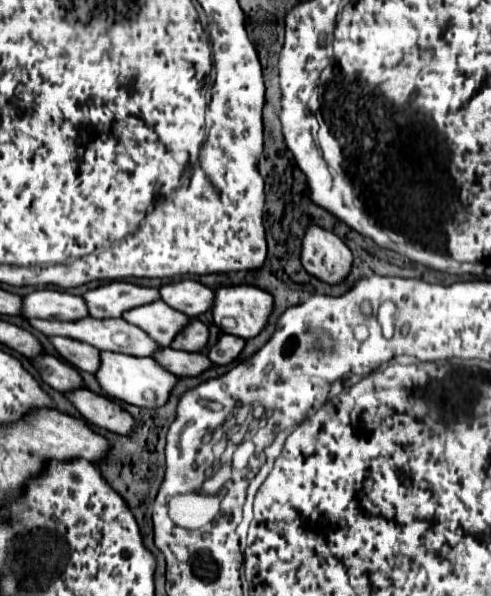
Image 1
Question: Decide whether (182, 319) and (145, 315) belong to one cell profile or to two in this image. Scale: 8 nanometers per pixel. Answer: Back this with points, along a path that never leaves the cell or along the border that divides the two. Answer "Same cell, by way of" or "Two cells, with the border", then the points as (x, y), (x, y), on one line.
Same cell, by way of (164, 320)

